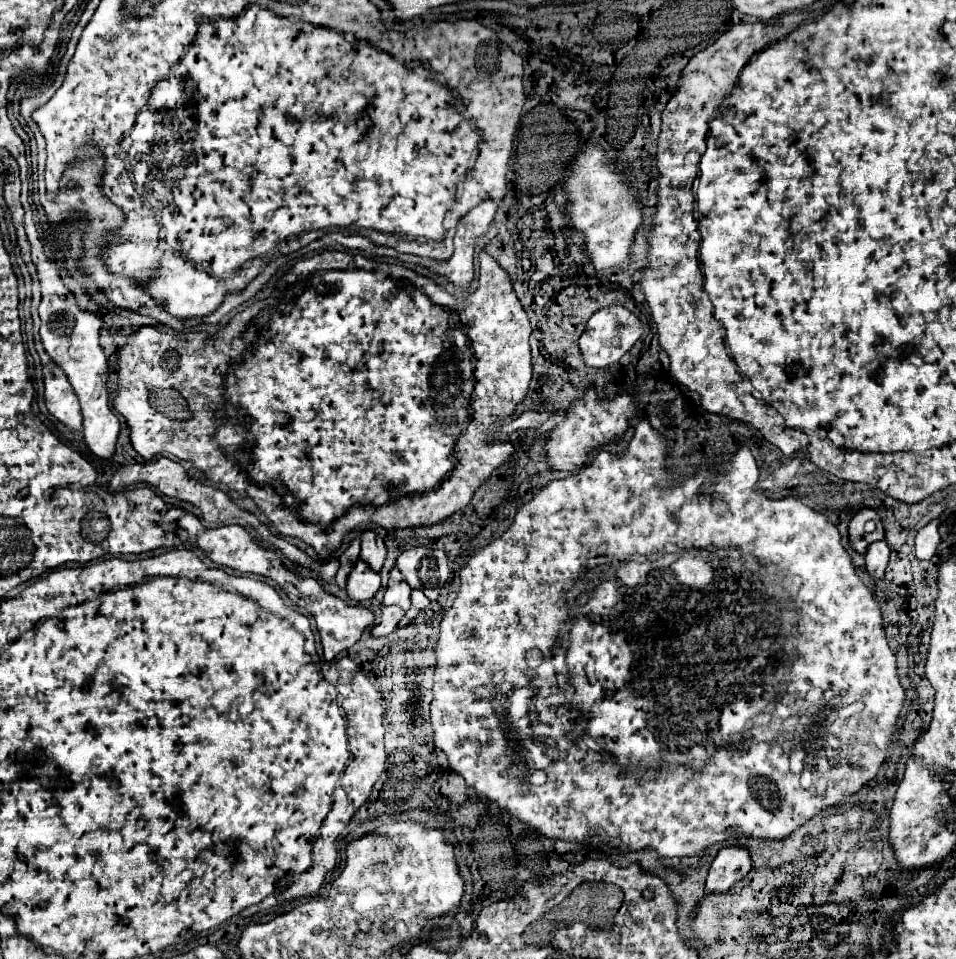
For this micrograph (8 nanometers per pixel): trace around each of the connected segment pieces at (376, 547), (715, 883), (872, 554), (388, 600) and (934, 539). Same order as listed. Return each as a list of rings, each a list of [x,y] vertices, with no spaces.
[[[372,530],[362,534],[362,552],[360,552],[360,560],[366,562],[374,572],[380,572],[384,558],[386,558],[386,546],[384,540],[380,536],[376,536]]]
[[[722,848],[710,866],[706,878],[706,894],[726,894],[738,880],[742,880],[750,872],[750,868],[752,862],[746,848]]]
[[[880,540],[880,542],[874,542],[872,546],[868,546],[868,550],[864,552],[868,574],[872,574],[874,578],[882,578],[886,564],[888,564],[888,556],[890,556],[890,548],[888,548],[886,540]]]
[[[394,566],[390,572],[388,586],[386,586],[384,606],[400,606],[402,610],[408,610],[410,608],[410,592],[412,592],[412,588],[408,588],[404,578],[400,576],[400,570]]]
[[[938,520],[928,522],[918,534],[916,534],[916,558],[918,560],[930,560],[936,554],[936,546],[940,542],[938,534]]]

